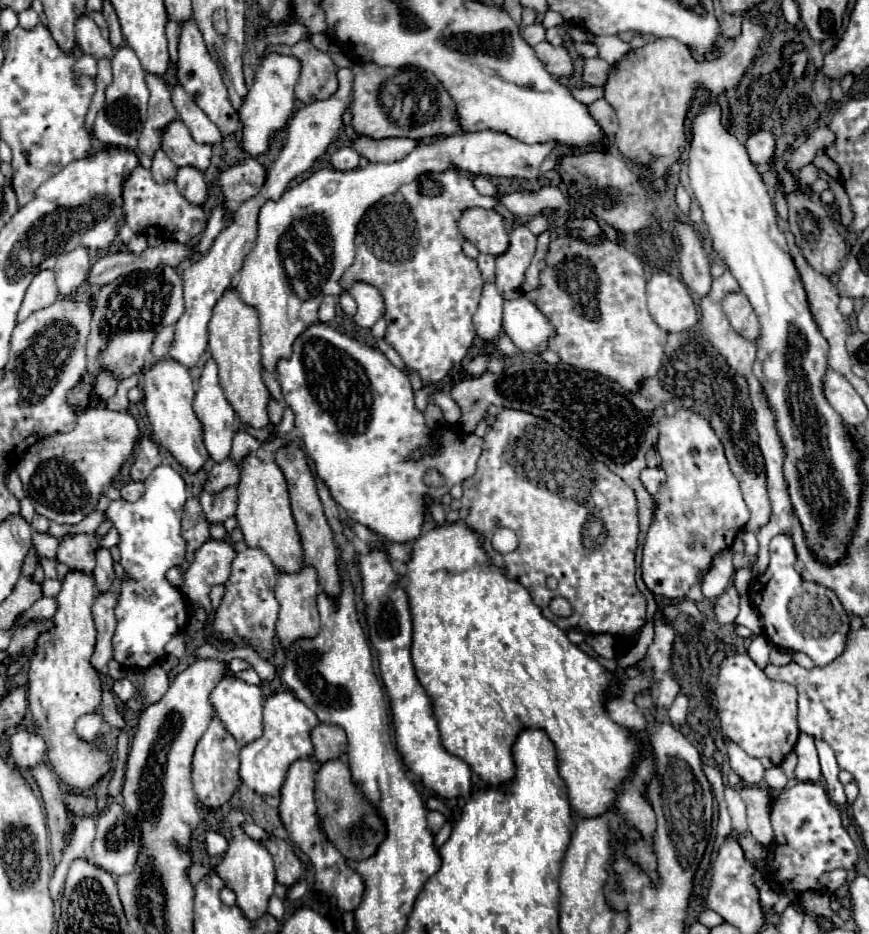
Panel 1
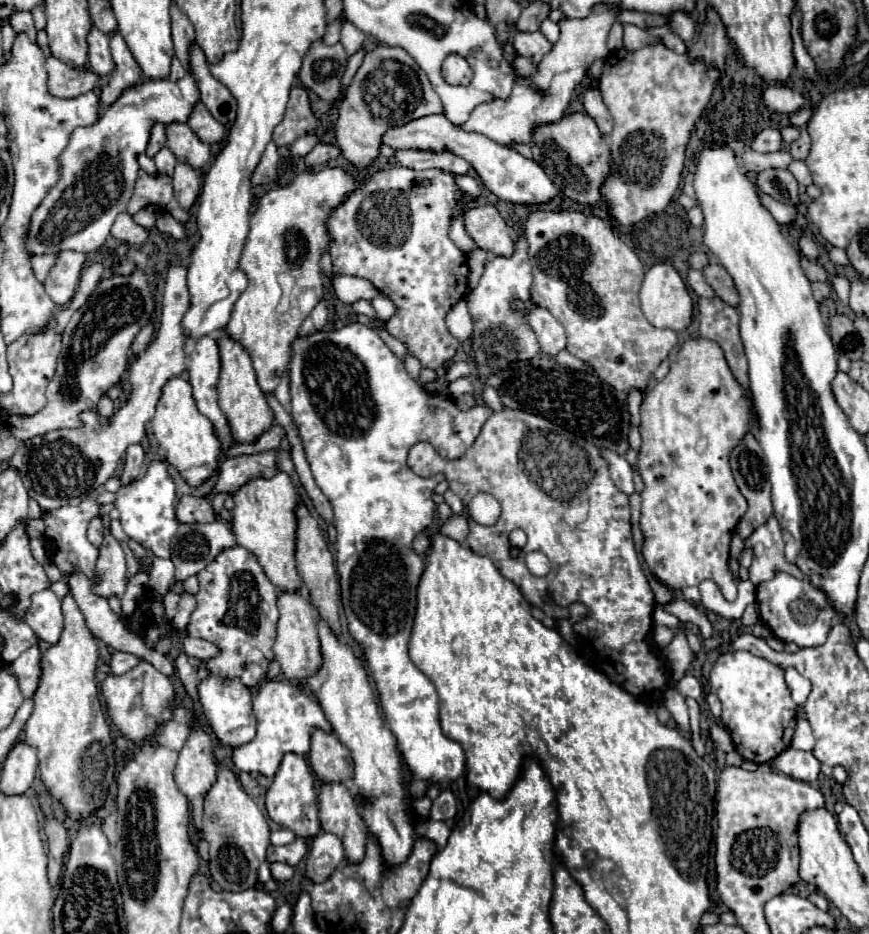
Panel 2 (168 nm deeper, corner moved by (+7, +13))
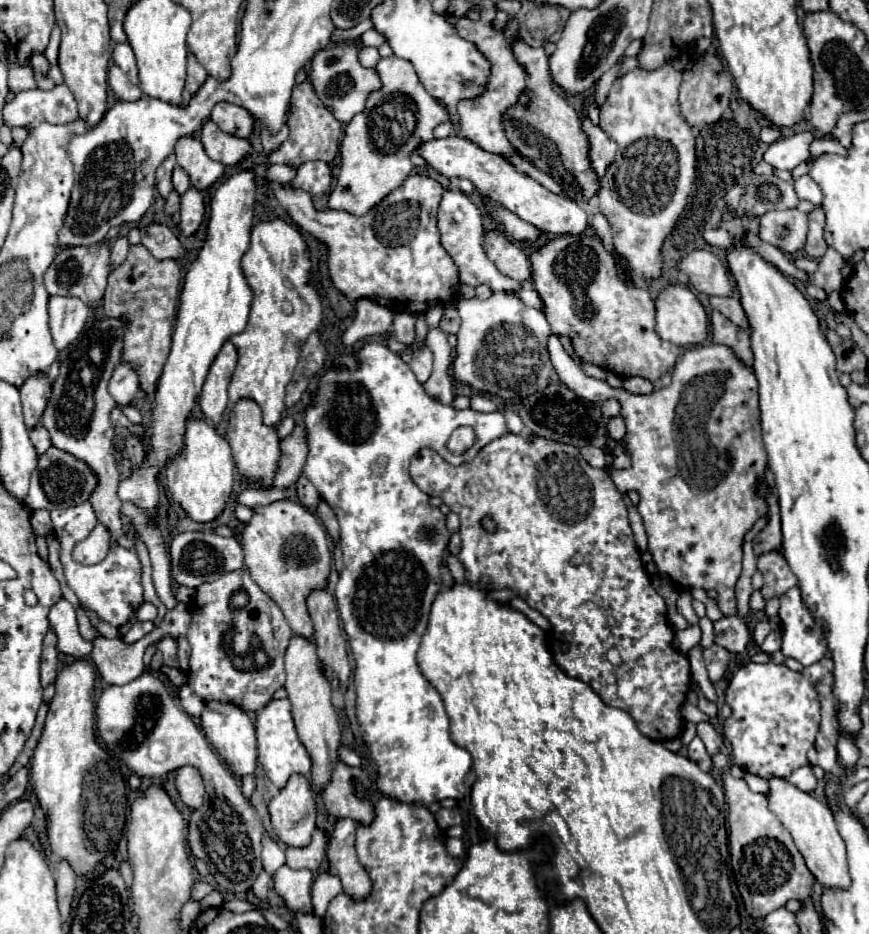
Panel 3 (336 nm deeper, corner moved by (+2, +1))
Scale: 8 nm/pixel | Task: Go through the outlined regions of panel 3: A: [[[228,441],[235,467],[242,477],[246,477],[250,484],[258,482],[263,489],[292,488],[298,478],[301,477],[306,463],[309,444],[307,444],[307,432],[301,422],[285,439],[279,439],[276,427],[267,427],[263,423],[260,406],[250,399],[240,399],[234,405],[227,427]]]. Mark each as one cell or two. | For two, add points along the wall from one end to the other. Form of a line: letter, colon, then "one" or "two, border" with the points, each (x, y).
A: two, border (281, 439), (279, 441), (280, 455), (278, 457), (278, 466), (272, 480), (273, 485)

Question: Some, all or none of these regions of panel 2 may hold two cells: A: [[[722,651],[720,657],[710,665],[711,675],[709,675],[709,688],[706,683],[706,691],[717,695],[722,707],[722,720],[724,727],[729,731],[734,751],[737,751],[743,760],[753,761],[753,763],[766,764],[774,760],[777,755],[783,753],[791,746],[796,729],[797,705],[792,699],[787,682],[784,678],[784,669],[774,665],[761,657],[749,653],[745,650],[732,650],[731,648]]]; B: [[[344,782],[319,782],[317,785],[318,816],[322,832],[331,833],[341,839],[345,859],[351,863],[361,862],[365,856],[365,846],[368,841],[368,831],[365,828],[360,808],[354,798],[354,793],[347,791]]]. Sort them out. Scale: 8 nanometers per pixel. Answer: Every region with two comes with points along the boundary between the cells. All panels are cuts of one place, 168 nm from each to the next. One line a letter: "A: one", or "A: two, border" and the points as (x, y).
A: one
B: one

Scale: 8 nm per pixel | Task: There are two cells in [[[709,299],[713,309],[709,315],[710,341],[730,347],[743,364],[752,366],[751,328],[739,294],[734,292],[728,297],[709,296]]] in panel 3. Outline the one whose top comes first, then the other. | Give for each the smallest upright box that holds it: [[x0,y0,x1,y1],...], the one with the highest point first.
[[709,292,751,332],[709,310,753,366]]

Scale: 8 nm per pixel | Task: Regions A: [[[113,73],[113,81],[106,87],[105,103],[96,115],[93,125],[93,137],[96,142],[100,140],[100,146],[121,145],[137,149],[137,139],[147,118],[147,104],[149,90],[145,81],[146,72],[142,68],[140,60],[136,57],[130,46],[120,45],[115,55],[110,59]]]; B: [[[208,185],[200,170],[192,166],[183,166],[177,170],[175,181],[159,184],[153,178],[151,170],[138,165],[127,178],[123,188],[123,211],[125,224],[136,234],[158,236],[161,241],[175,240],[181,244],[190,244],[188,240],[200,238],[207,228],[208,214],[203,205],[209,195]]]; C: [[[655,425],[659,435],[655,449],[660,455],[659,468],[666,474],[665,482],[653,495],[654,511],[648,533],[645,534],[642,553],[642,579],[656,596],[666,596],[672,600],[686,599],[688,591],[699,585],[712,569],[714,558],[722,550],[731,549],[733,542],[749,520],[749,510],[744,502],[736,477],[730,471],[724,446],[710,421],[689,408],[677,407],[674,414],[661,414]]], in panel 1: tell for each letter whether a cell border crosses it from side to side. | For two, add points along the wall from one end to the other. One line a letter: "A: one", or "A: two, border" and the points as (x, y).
A: one
B: two, border (175, 181), (176, 188), (192, 204), (202, 207)
C: one

